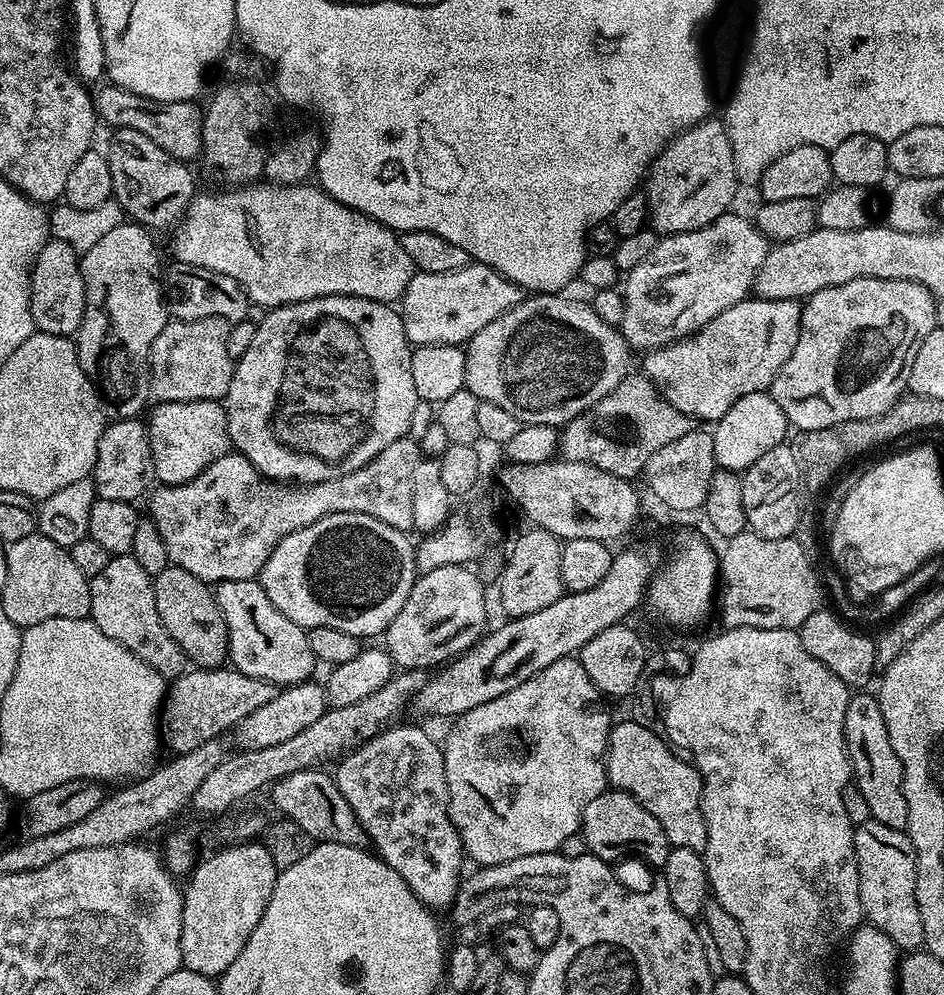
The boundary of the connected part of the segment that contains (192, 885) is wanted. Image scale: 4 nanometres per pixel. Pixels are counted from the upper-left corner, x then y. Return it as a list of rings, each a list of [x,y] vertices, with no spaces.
[[[232,842],[229,848],[199,861],[183,889],[183,967],[209,978],[218,978],[242,954],[254,926],[262,918],[276,885],[278,869],[268,849],[260,842]]]

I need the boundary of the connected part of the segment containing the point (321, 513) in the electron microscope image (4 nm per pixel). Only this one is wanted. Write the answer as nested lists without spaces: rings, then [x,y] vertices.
[[[411,438],[395,440],[382,450],[366,466],[339,476],[337,480],[323,480],[317,484],[293,486],[288,482],[273,482],[260,475],[251,462],[235,450],[230,450],[222,458],[210,462],[193,480],[185,484],[166,484],[157,487],[151,493],[152,501],[148,504],[147,515],[158,526],[162,542],[166,542],[166,554],[175,567],[190,570],[194,578],[204,581],[209,586],[220,584],[223,580],[255,580],[264,571],[274,546],[290,534],[326,518],[330,514],[357,512],[370,514],[394,530],[411,533],[414,522],[414,506],[410,494],[410,474],[412,467],[422,458],[420,446]]]

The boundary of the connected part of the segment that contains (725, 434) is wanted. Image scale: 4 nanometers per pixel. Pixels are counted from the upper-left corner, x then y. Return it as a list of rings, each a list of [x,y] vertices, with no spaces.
[[[768,392],[746,394],[746,398],[738,398],[738,402],[734,402],[734,406],[730,406],[726,414],[722,414],[722,418],[715,421],[711,429],[714,458],[719,467],[743,474],[747,468],[754,466],[754,462],[758,462],[758,458],[762,458],[762,454],[785,443],[789,432],[790,425],[786,414],[782,414],[782,406],[774,402],[772,395]]]

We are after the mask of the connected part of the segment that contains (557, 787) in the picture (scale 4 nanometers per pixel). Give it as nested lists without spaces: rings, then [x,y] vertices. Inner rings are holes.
[[[565,658],[558,662],[550,662],[546,670],[534,674],[522,686],[514,686],[510,694],[502,694],[502,698],[494,698],[494,702],[482,702],[482,706],[474,706],[466,714],[455,717],[452,729],[448,732],[448,741],[443,741],[442,749],[445,762],[445,780],[448,787],[448,816],[460,832],[463,844],[463,855],[473,860],[473,865],[501,864],[514,858],[526,858],[526,854],[546,854],[560,849],[565,838],[580,832],[584,823],[584,808],[598,798],[608,787],[605,753],[608,751],[608,736],[612,732],[614,717],[608,713],[603,704],[601,692],[590,682],[590,674],[580,665],[579,659]]]

